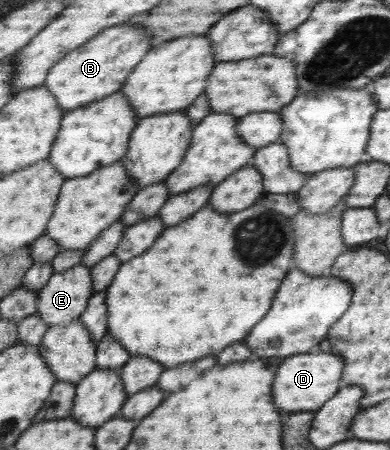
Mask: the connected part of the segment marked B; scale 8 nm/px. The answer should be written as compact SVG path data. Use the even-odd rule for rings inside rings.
M132 20L114 24L63 56L48 72L43 85L52 92L64 111L102 100L104 96L121 90L126 77L144 58L150 46L150 34L138 24L132 26Z

